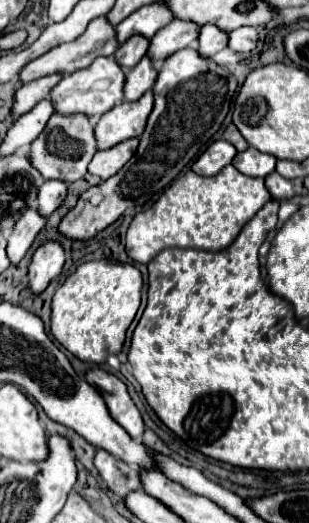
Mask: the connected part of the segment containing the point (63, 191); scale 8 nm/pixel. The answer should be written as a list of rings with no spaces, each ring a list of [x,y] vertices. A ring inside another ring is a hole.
[[[55,179],[45,181],[39,187],[39,197],[37,197],[37,211],[45,217],[49,217],[67,197],[67,183],[59,183]]]

